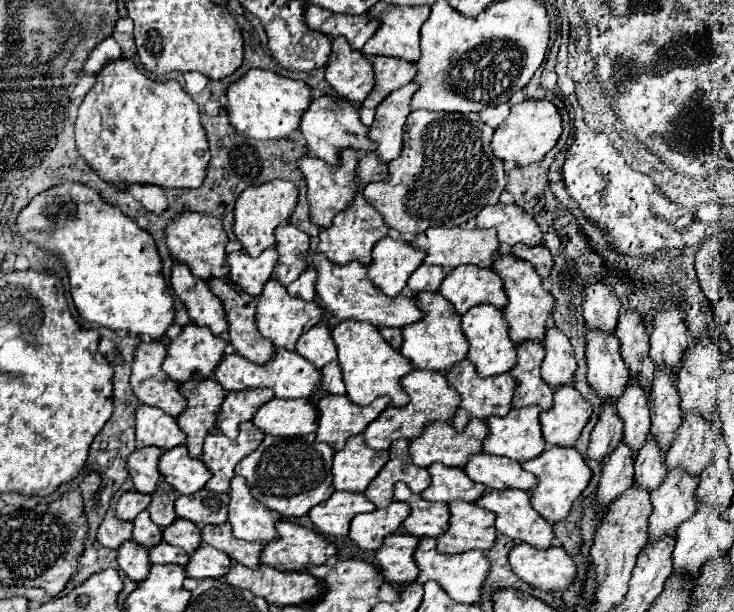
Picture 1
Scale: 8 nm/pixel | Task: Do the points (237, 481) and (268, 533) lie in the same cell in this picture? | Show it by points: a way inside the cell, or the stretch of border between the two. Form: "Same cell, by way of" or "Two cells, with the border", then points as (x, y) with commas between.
Same cell, by way of (246, 500), (269, 529)

